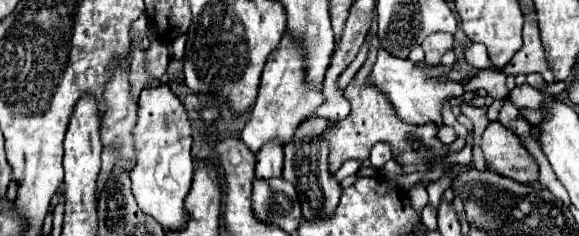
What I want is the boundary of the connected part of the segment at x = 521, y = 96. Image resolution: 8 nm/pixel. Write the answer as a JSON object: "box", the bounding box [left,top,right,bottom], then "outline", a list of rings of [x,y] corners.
{"box":[509,82,553,108],"outline":[[[527,82],[521,84],[521,86],[515,86],[513,92],[509,92],[509,98],[517,108],[539,108],[543,102],[553,100],[553,96],[541,94],[539,90],[529,86]]]}

